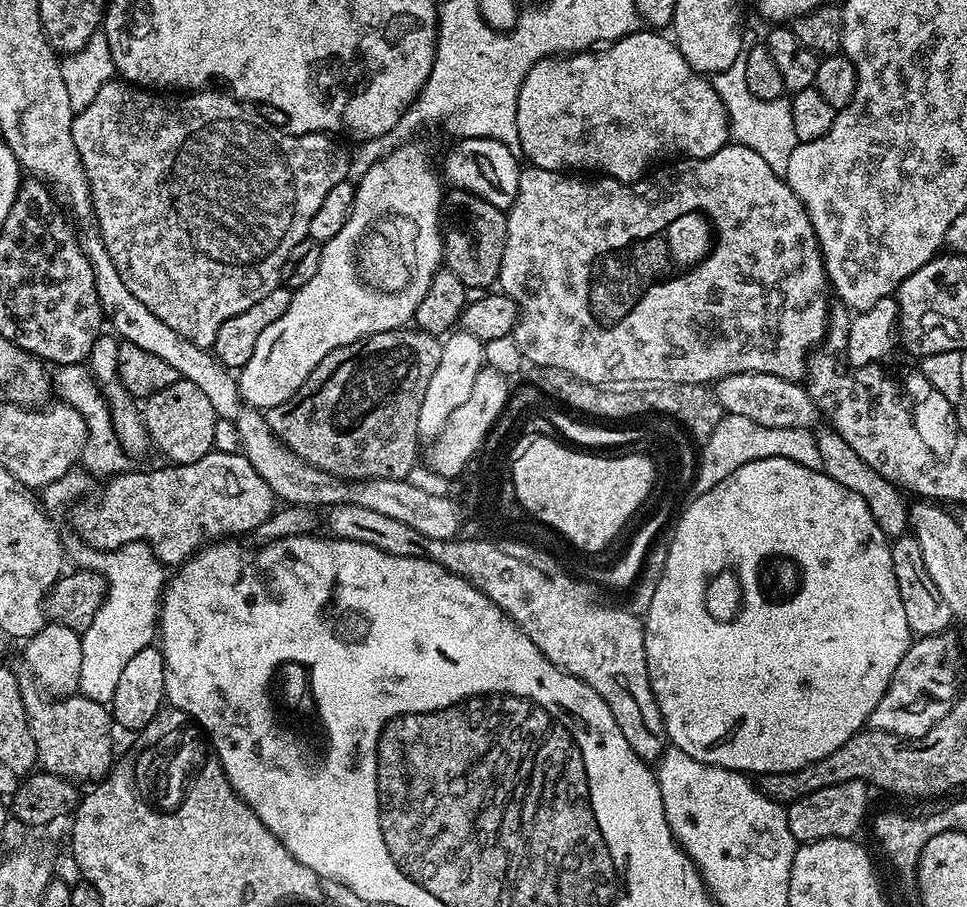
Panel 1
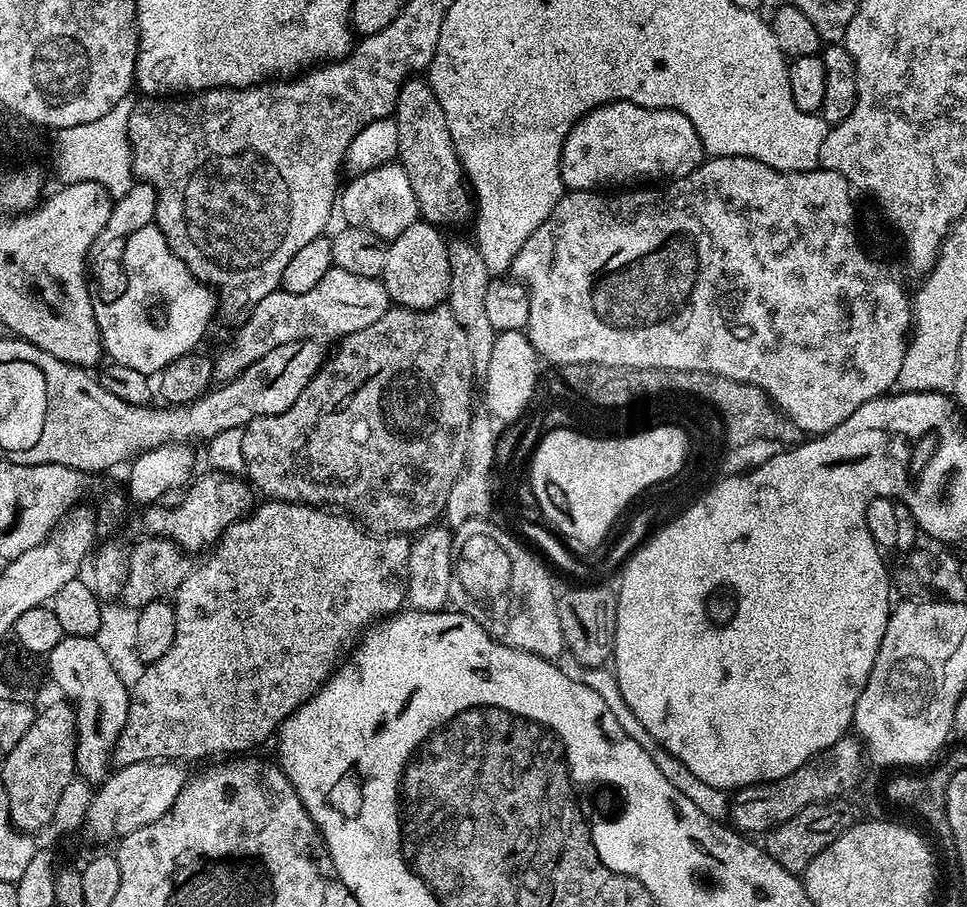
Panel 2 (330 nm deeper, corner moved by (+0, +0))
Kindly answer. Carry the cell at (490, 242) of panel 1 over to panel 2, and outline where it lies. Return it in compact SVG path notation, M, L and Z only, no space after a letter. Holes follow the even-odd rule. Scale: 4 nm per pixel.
M409 78L398 94L394 119L398 126L398 162L410 178L414 198L418 198L420 216L429 224L464 224L473 219L474 200L466 183L464 167L446 126L446 110L442 110L427 79Z

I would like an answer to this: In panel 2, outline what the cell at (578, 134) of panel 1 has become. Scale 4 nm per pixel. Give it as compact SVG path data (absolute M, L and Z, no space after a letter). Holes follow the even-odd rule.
M615 100L588 112L572 127L560 155L565 189L616 190L641 182L671 182L689 176L706 159L694 122L678 110L643 108Z

